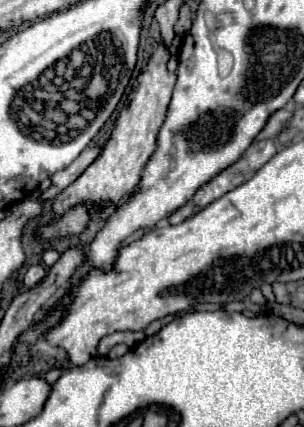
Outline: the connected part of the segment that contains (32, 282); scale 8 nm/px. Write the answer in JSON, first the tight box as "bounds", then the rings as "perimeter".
{"bounds":[24,264,46,288],"perimeter":[[[34,264],[34,266],[28,268],[28,272],[26,272],[26,276],[24,276],[24,286],[26,286],[26,288],[34,288],[36,284],[42,282],[44,276],[46,276],[44,268],[42,268],[40,264]]]}

